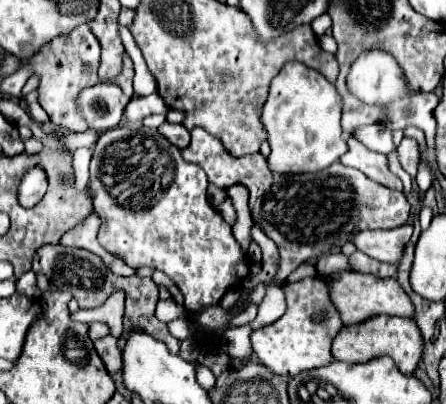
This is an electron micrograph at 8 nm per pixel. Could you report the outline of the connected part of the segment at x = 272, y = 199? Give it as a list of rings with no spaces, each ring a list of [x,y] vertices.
[[[196,127],[190,133],[192,143],[182,151],[186,161],[200,165],[208,179],[220,189],[228,189],[236,183],[248,187],[252,219],[280,251],[276,283],[284,283],[300,263],[326,255],[334,245],[342,247],[362,229],[392,229],[408,221],[410,205],[406,197],[396,189],[374,183],[358,169],[334,163],[318,173],[272,173],[262,153],[232,157],[226,153],[222,141],[212,137],[208,131]]]

